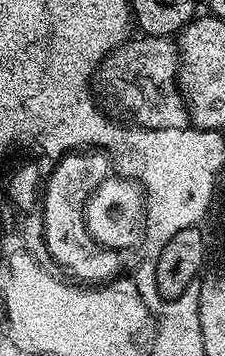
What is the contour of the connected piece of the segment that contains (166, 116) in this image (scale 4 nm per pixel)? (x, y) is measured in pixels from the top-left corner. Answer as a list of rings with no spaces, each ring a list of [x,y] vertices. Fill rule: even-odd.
[[[140,37],[128,40],[119,46],[110,57],[104,60],[97,73],[97,101],[108,114],[116,113],[135,125],[140,125],[143,131],[161,129],[164,131],[178,131],[188,128],[187,104],[183,102],[183,95],[179,92],[179,46],[174,40],[166,37]]]

